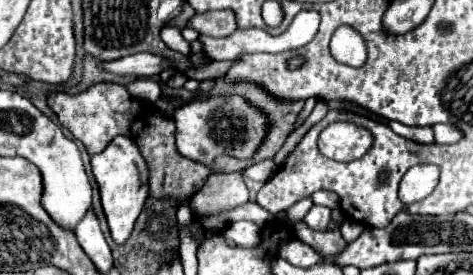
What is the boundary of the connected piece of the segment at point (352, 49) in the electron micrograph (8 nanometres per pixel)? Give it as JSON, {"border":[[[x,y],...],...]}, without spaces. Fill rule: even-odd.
{"border":[[[338,27],[330,41],[330,53],[336,61],[350,65],[350,67],[362,67],[368,57],[368,49],[364,43],[364,37],[354,27]]]}

